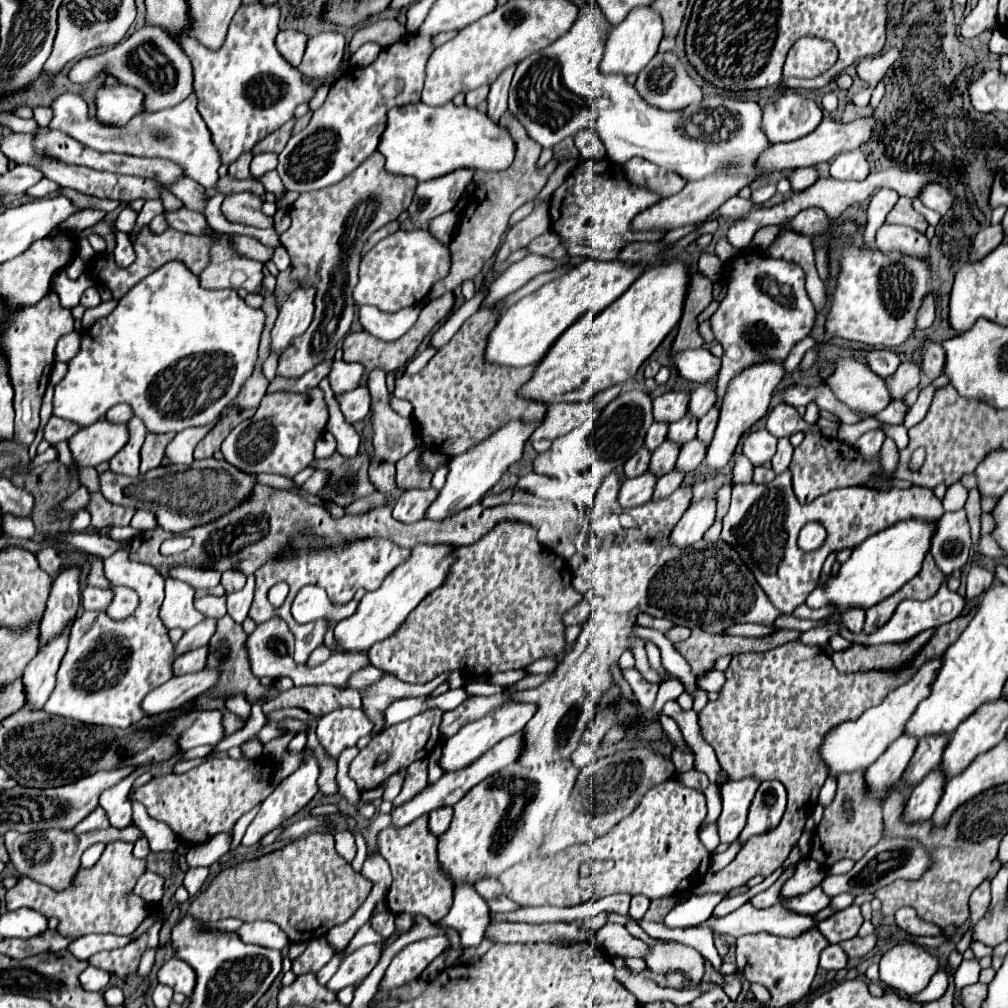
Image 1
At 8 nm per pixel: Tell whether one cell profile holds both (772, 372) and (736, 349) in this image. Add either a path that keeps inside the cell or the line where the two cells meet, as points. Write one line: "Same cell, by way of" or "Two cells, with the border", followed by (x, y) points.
Two cells, with the border (719, 410), (726, 396), (729, 384), (734, 377), (743, 373), (752, 365), (759, 365), (765, 362), (783, 364)

